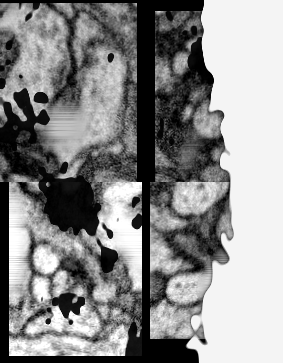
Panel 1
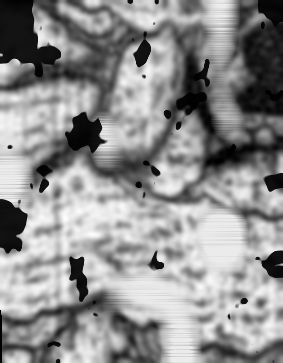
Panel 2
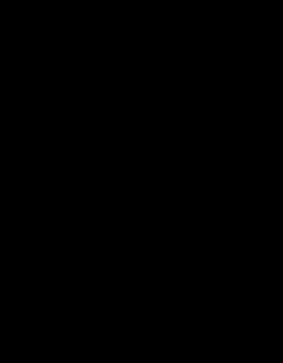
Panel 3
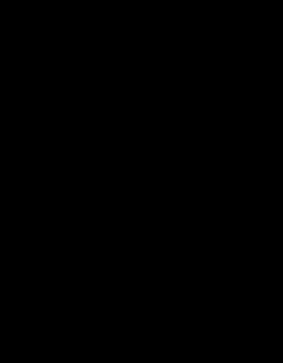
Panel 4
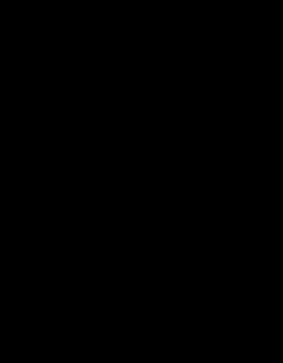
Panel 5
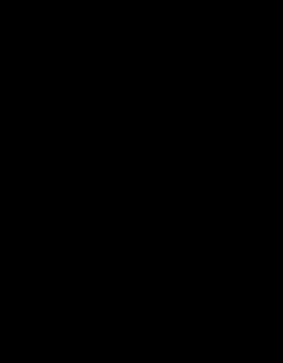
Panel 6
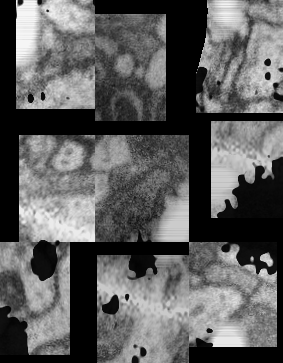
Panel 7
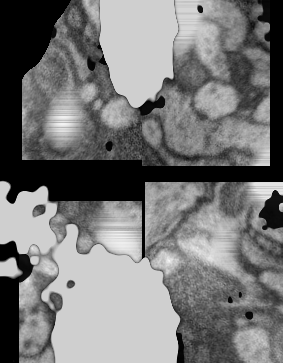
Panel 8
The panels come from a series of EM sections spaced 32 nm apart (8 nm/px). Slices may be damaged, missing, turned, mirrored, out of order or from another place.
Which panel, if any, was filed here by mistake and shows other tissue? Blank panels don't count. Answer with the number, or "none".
2

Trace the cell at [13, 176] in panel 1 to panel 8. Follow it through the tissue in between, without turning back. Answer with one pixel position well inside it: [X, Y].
[89, 93]

